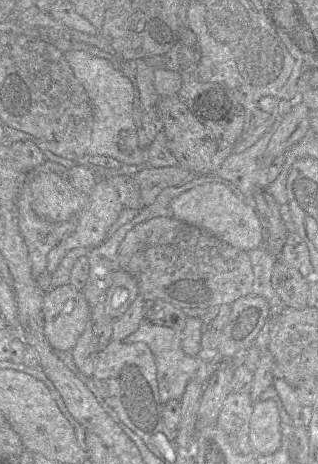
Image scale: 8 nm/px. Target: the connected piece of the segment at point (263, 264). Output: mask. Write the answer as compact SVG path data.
M265 244L246 252L249 255L253 271L250 294L261 296L267 300L271 316L280 314L285 306L271 284L273 266L280 254L273 254L272 250L268 249Z

